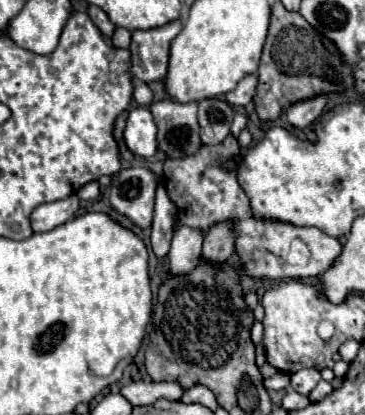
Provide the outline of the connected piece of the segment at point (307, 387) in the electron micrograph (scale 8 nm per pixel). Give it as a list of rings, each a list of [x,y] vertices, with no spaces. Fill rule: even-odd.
[[[303,368],[303,370],[295,372],[295,374],[291,374],[291,388],[297,390],[299,394],[307,396],[317,386],[319,380],[321,380],[319,370],[315,370],[315,368]]]

